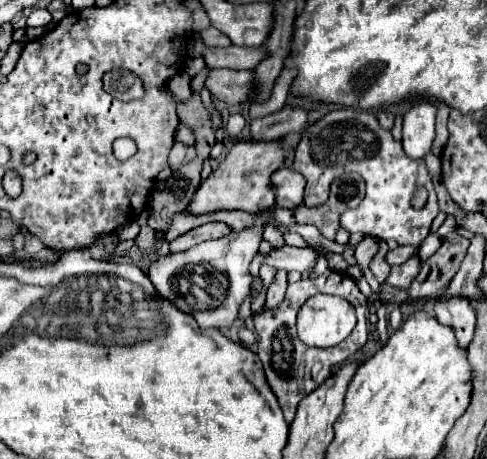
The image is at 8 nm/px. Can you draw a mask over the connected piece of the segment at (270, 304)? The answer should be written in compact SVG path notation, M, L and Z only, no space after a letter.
M277 272L273 284L267 288L267 300L265 300L263 310L261 312L253 312L253 316L269 312L269 310L275 310L277 304L281 304L283 298L285 298L285 290L287 290L287 272Z

